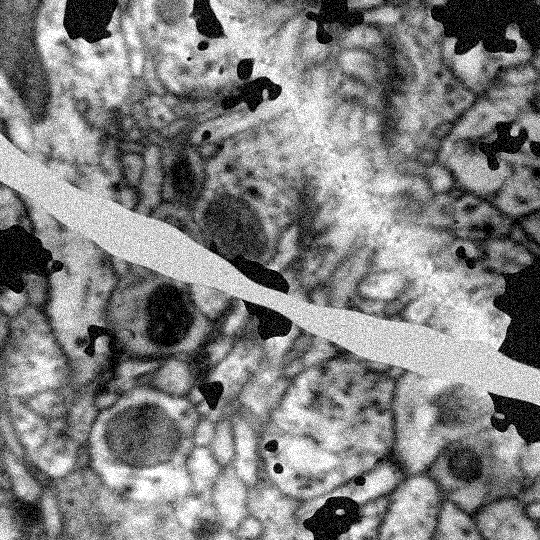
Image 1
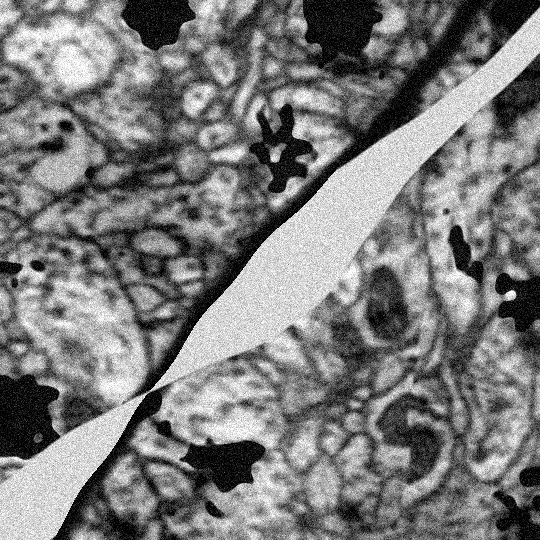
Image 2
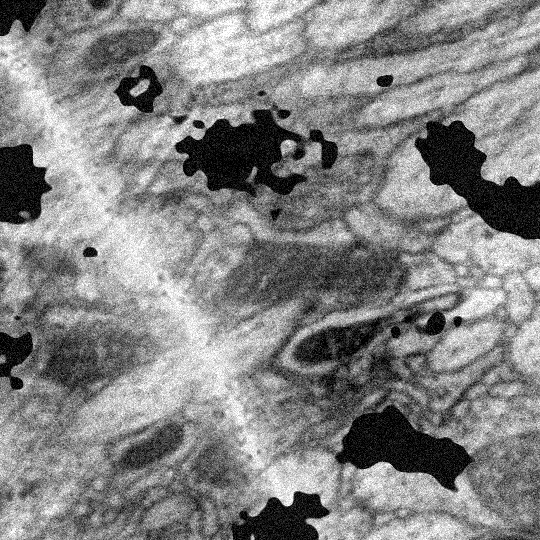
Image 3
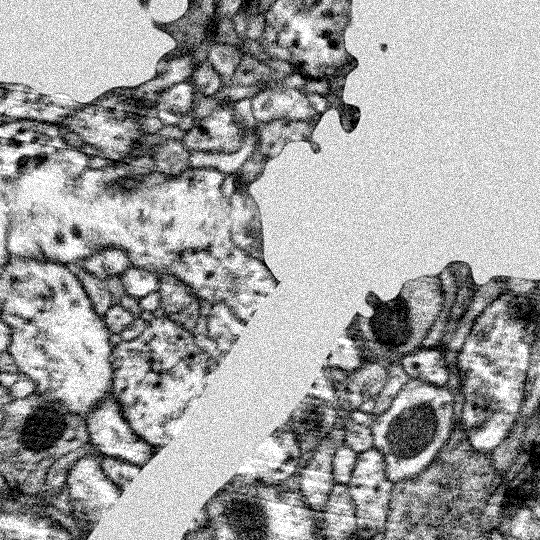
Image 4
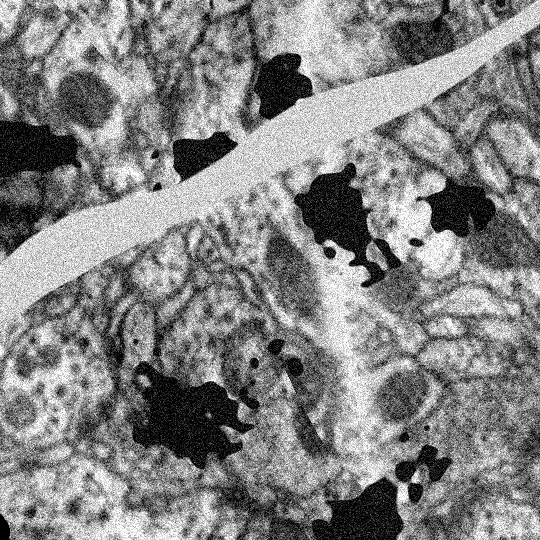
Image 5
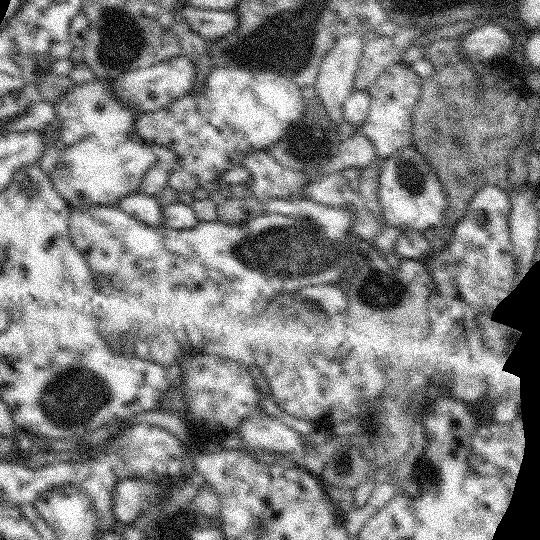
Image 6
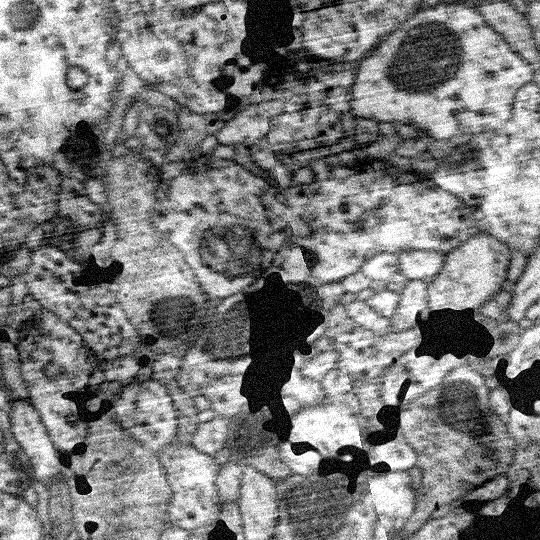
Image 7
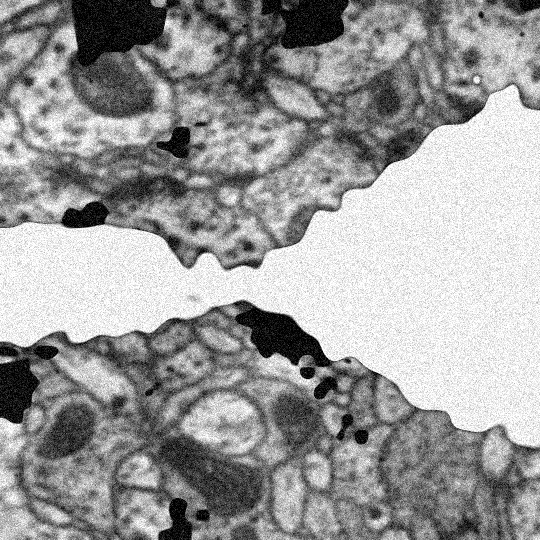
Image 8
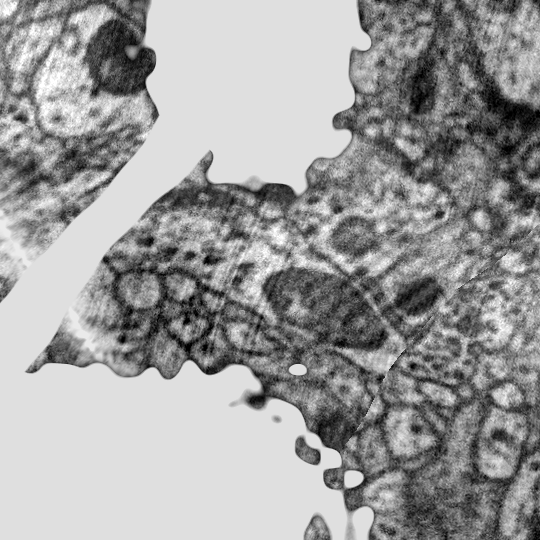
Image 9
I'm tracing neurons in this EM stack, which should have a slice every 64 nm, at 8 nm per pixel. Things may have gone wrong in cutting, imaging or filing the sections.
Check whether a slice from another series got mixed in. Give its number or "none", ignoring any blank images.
3

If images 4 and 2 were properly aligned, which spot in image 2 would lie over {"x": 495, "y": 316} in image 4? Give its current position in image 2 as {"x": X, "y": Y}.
{"x": 493, "y": 339}

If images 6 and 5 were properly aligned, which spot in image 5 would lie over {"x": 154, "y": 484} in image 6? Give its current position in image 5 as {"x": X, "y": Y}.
{"x": 26, "y": 198}

